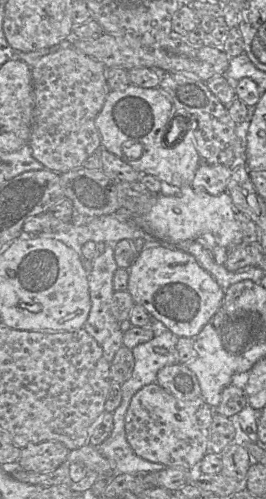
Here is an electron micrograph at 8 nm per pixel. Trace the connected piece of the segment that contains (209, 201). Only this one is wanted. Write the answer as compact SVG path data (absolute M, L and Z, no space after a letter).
M190 185L182 186L177 195L158 194L155 204L149 211L135 217L143 228L163 243L196 240L205 233L212 234L216 243L224 248L231 248L243 243L237 211L227 192L212 196L196 192Z

